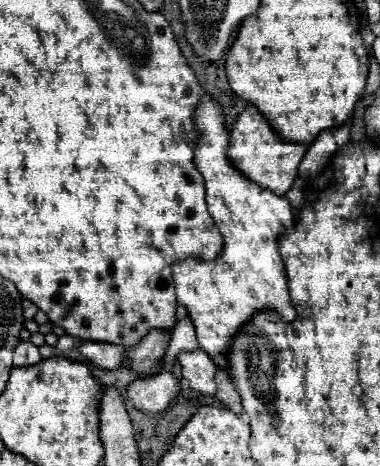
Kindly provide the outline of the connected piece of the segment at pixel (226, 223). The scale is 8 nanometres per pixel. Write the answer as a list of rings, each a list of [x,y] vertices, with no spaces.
[[[202,94],[200,104],[194,110],[194,124],[198,128],[198,142],[194,142],[194,164],[204,176],[208,212],[224,238],[224,246],[212,262],[196,256],[186,256],[174,262],[172,278],[178,304],[184,304],[190,314],[200,348],[206,350],[218,366],[226,368],[226,348],[230,346],[230,336],[234,336],[234,332],[248,322],[254,312],[270,306],[286,320],[296,314],[288,294],[284,262],[276,248],[278,234],[294,224],[294,214],[284,196],[258,186],[234,168],[226,156],[230,132],[226,128],[224,108],[212,94]]]

